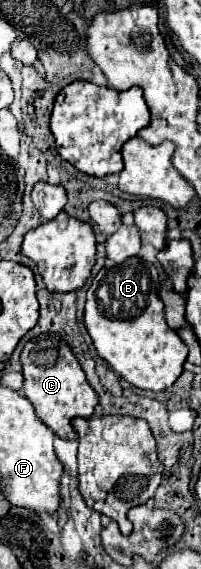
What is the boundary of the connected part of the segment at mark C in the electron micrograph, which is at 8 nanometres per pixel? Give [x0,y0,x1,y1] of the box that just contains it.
[21,333,99,439]

